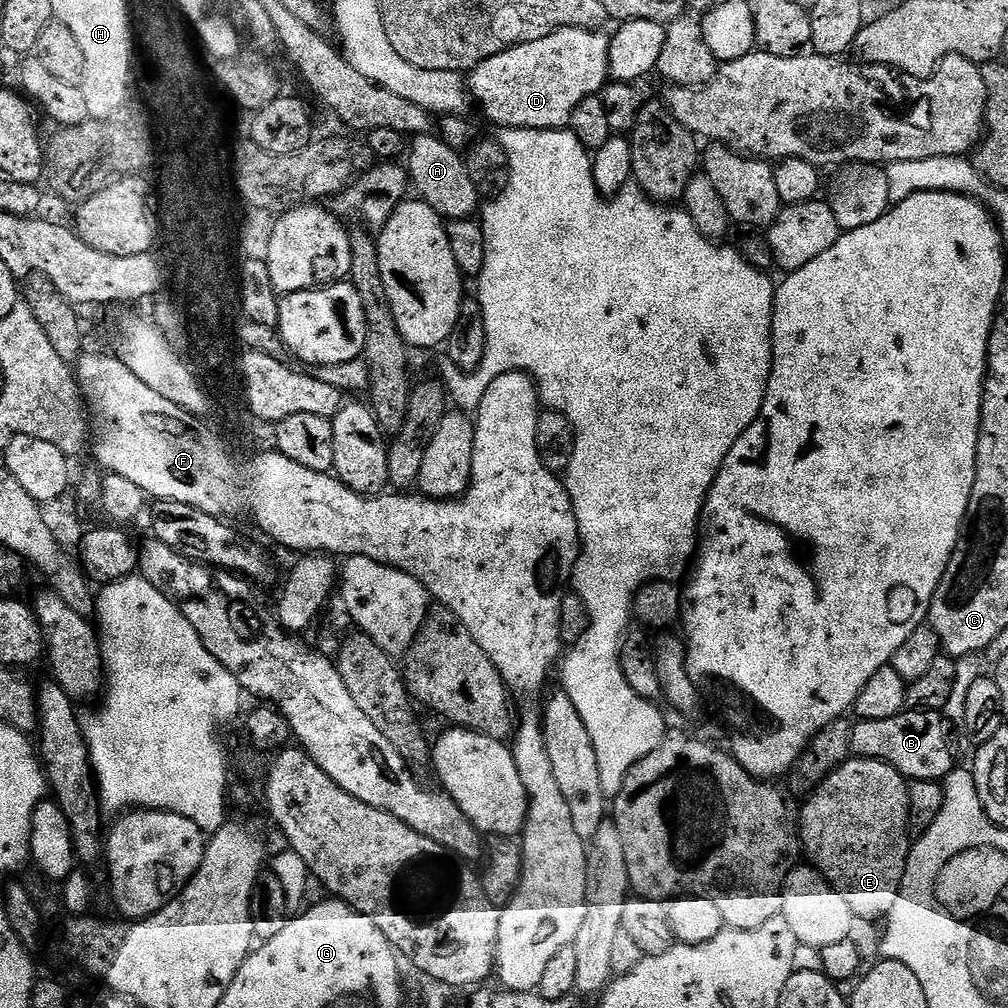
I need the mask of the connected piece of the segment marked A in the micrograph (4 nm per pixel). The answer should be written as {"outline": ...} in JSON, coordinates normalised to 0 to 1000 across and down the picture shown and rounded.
{"outline":[[[436,134],[412,136],[403,151],[403,166],[408,186],[417,189],[414,190],[416,197],[426,202],[441,219],[466,218],[473,213],[478,195],[470,185],[470,177],[466,177],[461,156],[447,148]]]}

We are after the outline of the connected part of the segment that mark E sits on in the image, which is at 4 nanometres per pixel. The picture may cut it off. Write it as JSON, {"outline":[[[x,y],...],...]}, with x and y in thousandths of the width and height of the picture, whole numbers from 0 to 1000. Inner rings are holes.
{"outline":[[[842,752],[810,781],[793,803],[792,828],[801,856],[834,885],[850,914],[876,914],[887,903],[887,895],[891,895],[903,844],[901,779],[897,769],[879,756]]]}

